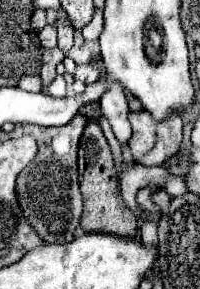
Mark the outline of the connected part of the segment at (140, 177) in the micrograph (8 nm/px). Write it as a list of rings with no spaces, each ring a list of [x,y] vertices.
[[[131,166],[127,168],[123,174],[121,174],[121,180],[119,180],[119,188],[121,188],[121,196],[125,200],[125,204],[135,212],[135,216],[139,218],[143,212],[135,200],[137,192],[143,188],[143,186],[149,186],[149,184],[157,184],[157,186],[163,186],[165,184],[165,178],[169,176],[169,170],[165,166],[155,166],[155,168],[147,168],[147,166]]]

